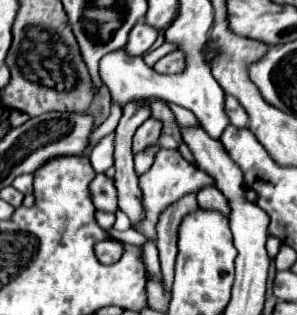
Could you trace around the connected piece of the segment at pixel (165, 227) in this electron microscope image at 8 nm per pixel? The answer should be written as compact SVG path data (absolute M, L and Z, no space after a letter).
M187 194L175 206L169 206L157 224L157 248L159 248L159 260L161 260L161 274L163 274L163 288L169 292L173 284L173 268L175 268L175 256L177 256L177 228L181 224L181 218L185 214L191 214L197 210L195 194Z

